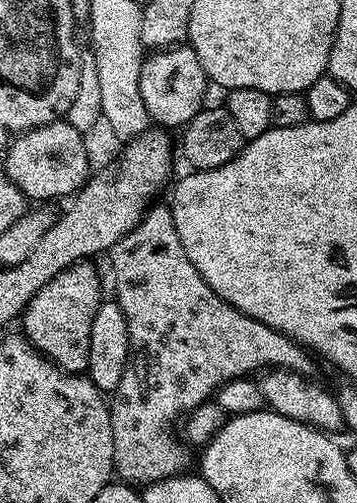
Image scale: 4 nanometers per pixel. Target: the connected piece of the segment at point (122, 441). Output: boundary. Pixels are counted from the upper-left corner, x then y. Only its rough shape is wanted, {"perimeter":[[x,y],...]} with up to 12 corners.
{"perimeter":[[169,207],[109,250],[132,353],[114,470],[183,475],[174,419],[226,381],[315,375],[188,262]]}

